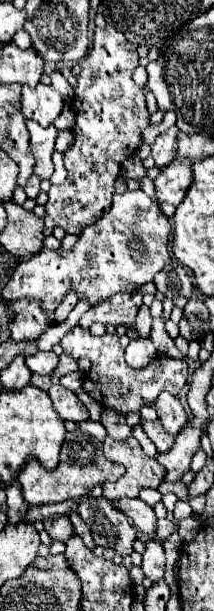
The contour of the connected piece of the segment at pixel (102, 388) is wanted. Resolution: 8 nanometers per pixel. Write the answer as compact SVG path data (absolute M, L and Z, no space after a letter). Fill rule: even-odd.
M79 324L67 332L61 340L61 346L65 354L75 358L89 358L91 360L91 372L83 380L83 390L99 402L103 408L113 410L121 416L129 412L139 412L143 406L153 404L157 396L167 390L173 396L181 392L181 388L187 384L187 364L183 360L171 360L165 356L155 356L145 368L135 370L125 362L125 350L119 344L117 334L103 334L99 338L91 336L87 328L81 328Z

